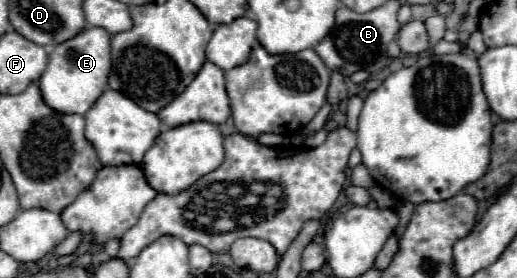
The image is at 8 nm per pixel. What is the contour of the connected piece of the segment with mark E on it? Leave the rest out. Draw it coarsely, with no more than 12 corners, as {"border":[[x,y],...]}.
{"border":[[109,32],[57,44],[39,78],[47,106],[85,114],[111,72]]}

